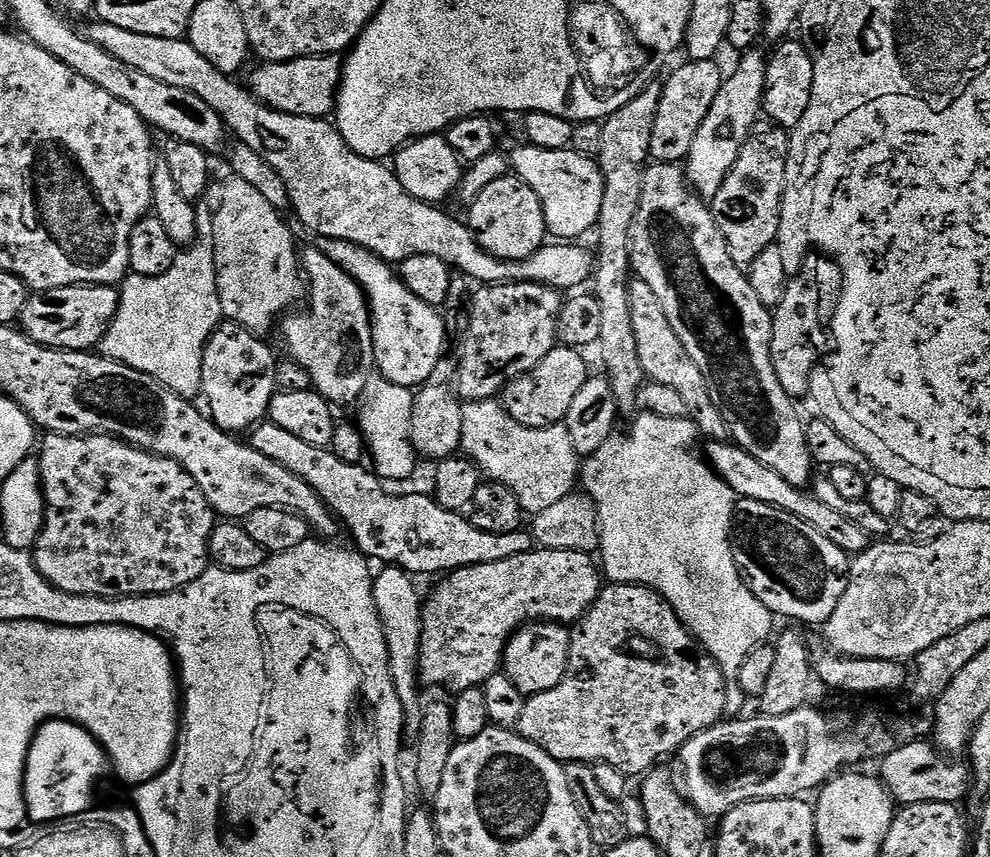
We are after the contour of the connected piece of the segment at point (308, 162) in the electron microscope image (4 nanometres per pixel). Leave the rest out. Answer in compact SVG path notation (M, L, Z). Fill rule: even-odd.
M153 36L143 37L142 44L144 44L144 64L142 63L142 71L149 76L154 78L154 82L162 82L166 86L178 86L178 90L186 90L190 94L194 94L194 98L202 98L202 102L206 102L206 106L210 106L210 110L214 110L220 115L220 123L224 125L225 129L229 133L232 132L239 138L243 143L248 144L250 147L256 149L264 158L265 162L268 163L274 171L280 176L280 182L283 191L288 191L288 196L292 199L292 208L296 211L296 216L309 228L312 232L317 232L320 236L329 236L329 241L332 242L343 242L350 244L356 248L367 248L373 256L379 256L381 260L385 262L399 262L406 258L414 258L418 254L430 254L434 258L442 258L442 262L449 264L457 273L465 272L472 280L477 280L477 285L483 286L486 284L530 284L533 282L547 282L551 287L557 290L565 290L564 288L572 288L575 284L580 284L584 279L589 279L590 268L587 268L584 264L568 264L567 247L556 246L560 248L543 247L535 252L532 256L527 256L525 260L499 260L496 256L491 256L480 243L476 241L476 237L472 235L472 229L468 227L467 223L463 219L455 220L452 216L447 216L443 211L443 207L435 204L427 204L422 202L418 198L414 198L408 192L405 192L402 182L398 182L395 171L387 163L379 160L371 160L365 156L360 156L354 149L352 149L345 140L340 136L340 132L335 128L327 119L315 120L314 118L306 118L305 116L295 116L294 114L286 114L285 112L279 112L274 110L270 106L266 106L262 101L257 100L252 95L251 91L247 87L244 88L240 84L235 84L233 77L227 72L220 72L217 70L207 58L193 46L191 39L181 38L175 40L174 38L154 38Z

